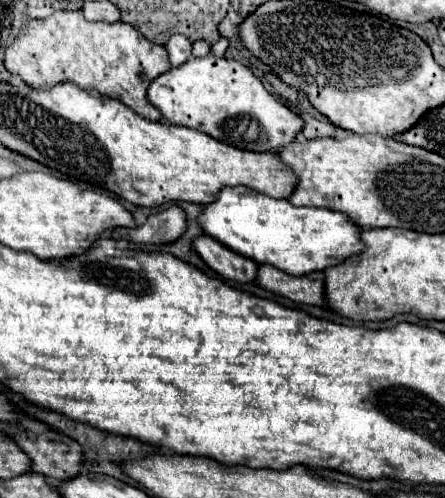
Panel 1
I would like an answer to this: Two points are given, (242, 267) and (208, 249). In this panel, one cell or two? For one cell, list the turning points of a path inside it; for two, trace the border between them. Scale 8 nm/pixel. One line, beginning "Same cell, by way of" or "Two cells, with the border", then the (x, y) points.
Same cell, by way of (231, 258), (219, 266), (209, 255)

